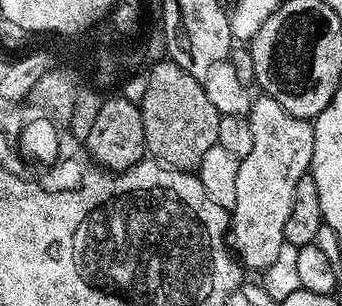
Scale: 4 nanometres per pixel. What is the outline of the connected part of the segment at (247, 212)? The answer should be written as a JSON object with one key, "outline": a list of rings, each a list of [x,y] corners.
{"outline":[[[259,93],[250,103],[248,117],[222,115],[218,129],[218,145],[232,152],[232,156],[240,160],[236,174],[236,208],[229,211],[228,238],[232,243],[233,253],[247,271],[263,272],[277,259],[281,246],[286,242],[284,224],[288,224],[288,215],[292,212],[292,200],[296,197],[296,184],[304,175],[311,173],[310,161],[314,147],[313,121],[300,116],[292,116],[288,108],[276,104],[276,100],[272,100],[267,94]]]}

